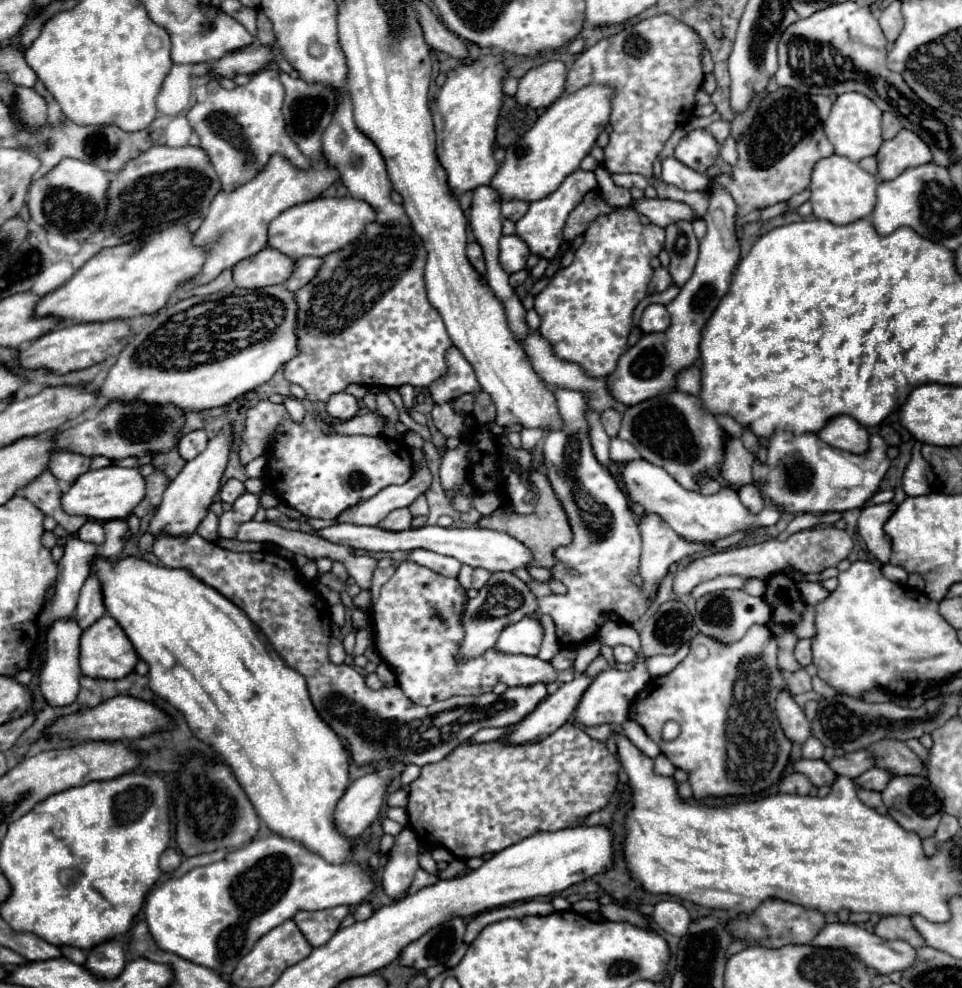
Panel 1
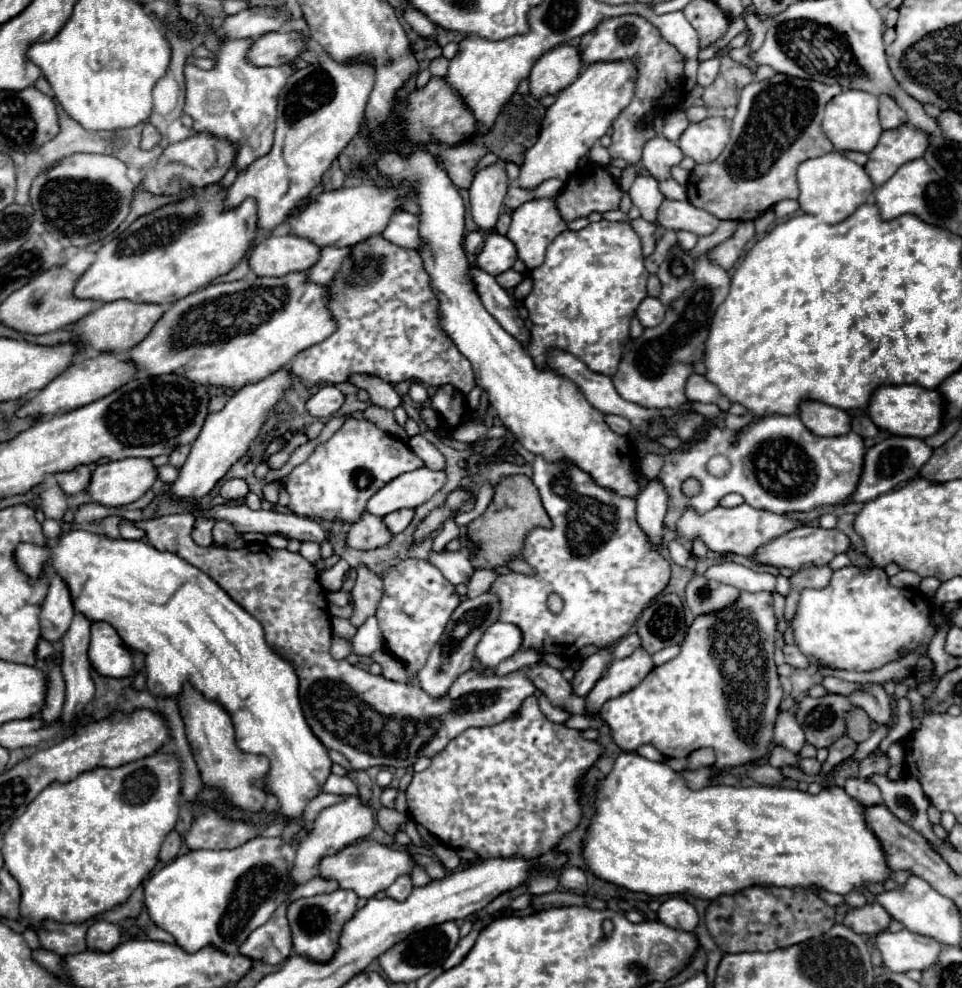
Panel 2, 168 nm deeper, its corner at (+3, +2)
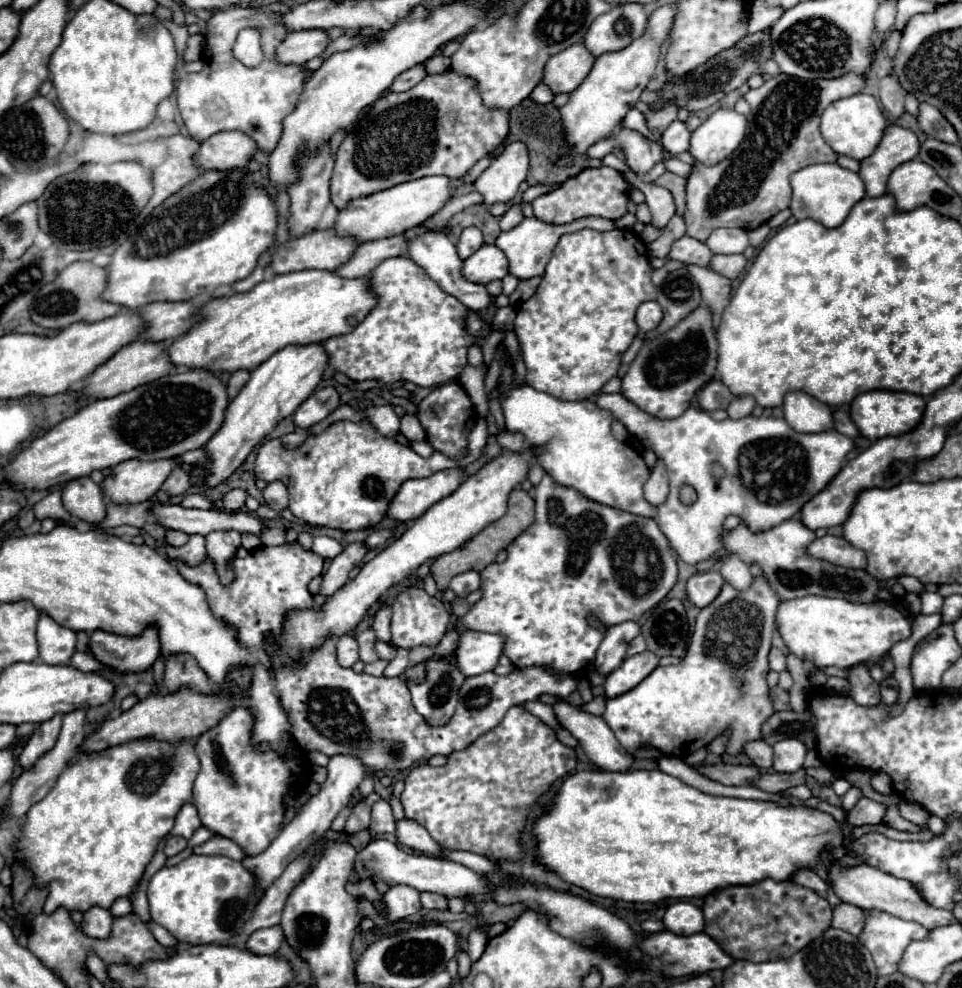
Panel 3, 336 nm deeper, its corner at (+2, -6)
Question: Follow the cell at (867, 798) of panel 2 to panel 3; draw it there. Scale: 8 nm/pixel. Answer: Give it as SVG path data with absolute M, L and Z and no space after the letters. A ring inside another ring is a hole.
M862 797L848 813L848 821L852 827L876 825L876 823L882 823L882 817L884 817L884 807L868 797Z

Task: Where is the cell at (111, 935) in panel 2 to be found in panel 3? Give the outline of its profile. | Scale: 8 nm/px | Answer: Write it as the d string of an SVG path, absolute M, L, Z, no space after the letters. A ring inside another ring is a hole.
M92 907L84 913L82 931L92 939L108 939L112 931L112 915L102 907Z

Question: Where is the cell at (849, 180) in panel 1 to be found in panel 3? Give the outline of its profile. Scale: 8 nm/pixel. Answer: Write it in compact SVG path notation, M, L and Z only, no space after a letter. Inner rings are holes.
M838 163L832 165L808 165L800 171L796 171L790 177L790 185L792 185L792 215L802 221L802 219L814 219L818 223L822 223L824 227L838 227L842 225L842 221L846 221L850 209L862 201L862 197L866 197L866 189L864 189L864 181L860 179L858 173L840 167Z

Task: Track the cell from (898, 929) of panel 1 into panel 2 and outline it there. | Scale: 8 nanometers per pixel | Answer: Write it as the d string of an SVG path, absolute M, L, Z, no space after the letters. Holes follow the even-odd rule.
M867 903L859 909L849 909L845 913L843 925L853 929L855 933L871 935L871 933L885 929L889 925L889 921L891 921L889 913L879 903Z

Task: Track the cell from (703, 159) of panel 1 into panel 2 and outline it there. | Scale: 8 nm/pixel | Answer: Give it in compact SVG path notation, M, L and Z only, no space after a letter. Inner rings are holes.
M713 115L699 123L691 123L677 145L687 157L693 157L697 163L709 163L721 155L729 141L729 133L729 119Z

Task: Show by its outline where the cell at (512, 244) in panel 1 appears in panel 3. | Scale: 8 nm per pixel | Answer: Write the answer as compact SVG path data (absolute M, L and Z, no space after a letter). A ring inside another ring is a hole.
M482 245L472 257L464 261L462 275L468 281L488 285L490 281L504 279L508 273L508 259L496 245Z

